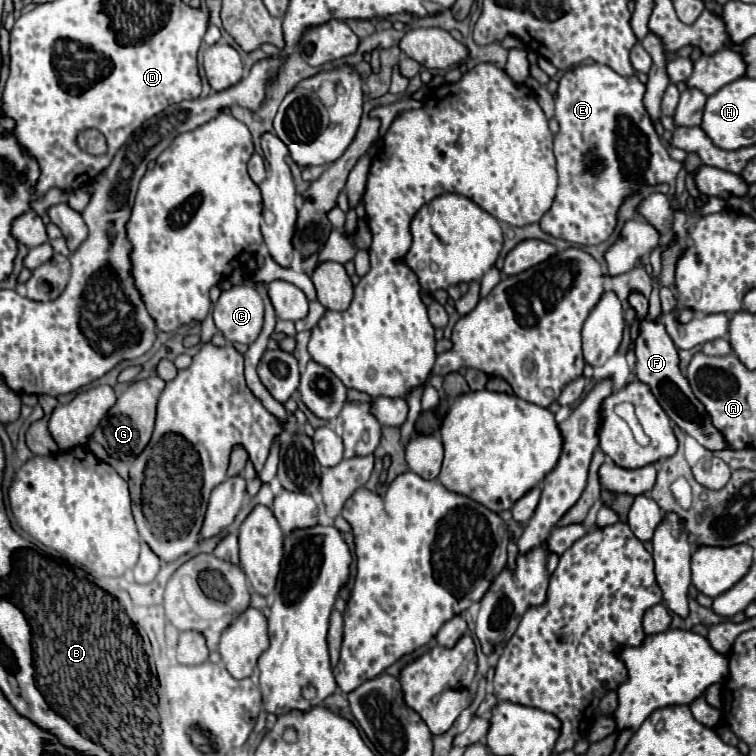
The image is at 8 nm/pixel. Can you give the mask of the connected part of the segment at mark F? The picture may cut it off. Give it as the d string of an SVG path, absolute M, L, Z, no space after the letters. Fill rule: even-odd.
M630 292L628 296L630 306L636 310L636 320L640 320L640 334L634 342L634 354L636 354L636 378L650 386L652 394L660 402L660 406L666 410L670 420L682 428L688 436L692 436L698 444L702 444L706 450L724 450L724 434L712 424L710 414L706 412L704 404L694 396L688 378L680 370L680 358L674 342L670 340L666 328L662 322L648 318L648 298L640 292Z

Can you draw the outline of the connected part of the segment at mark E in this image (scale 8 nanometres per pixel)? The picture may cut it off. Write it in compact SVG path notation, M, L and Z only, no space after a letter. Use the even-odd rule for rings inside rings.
M602 64L574 66L558 80L556 120L560 130L554 136L554 156L560 182L554 204L540 220L546 234L578 246L600 244L612 234L616 212L628 194L642 184L674 184L682 162L668 156L644 108L644 94L646 86L636 74L620 76ZM592 158L600 158L606 166L598 176L586 170Z

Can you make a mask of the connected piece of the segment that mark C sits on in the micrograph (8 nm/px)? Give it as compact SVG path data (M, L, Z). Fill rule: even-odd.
M238 284L222 292L214 306L216 328L230 342L252 344L264 322L264 304L250 284Z

